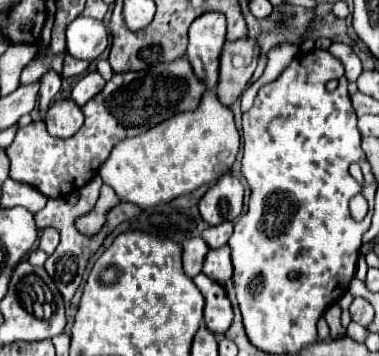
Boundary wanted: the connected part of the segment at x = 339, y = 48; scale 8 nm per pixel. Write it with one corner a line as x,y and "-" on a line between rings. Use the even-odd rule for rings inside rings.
332,43
328,51
344,63
348,81
356,81
356,79
360,77
360,73
362,73
362,63
360,63
358,55
352,51
350,45
346,45
346,43

